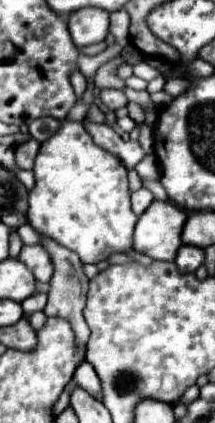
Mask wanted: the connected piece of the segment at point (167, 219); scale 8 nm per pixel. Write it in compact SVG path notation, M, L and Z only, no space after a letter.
M153 201L143 215L139 215L133 249L151 259L173 261L181 247L181 229L187 219L185 211L167 201Z

